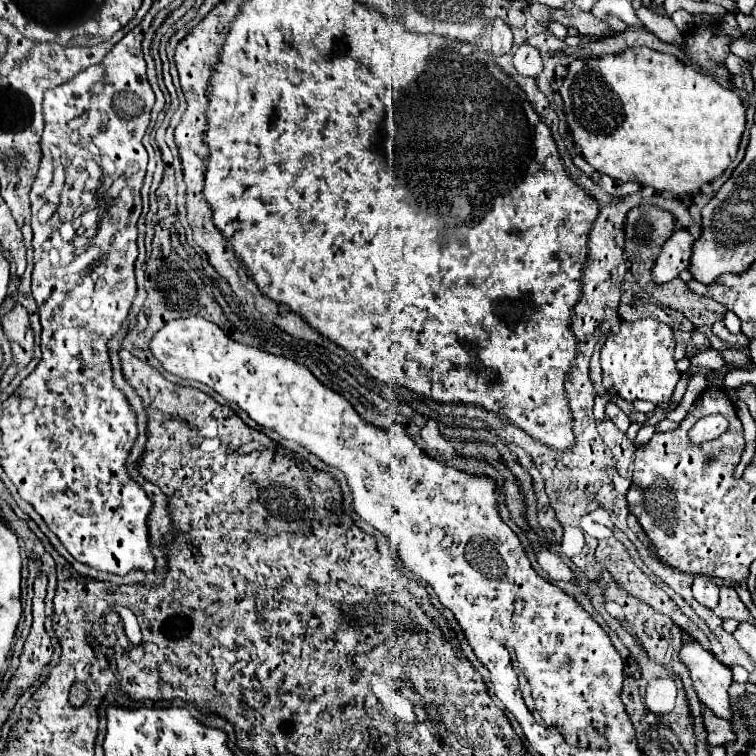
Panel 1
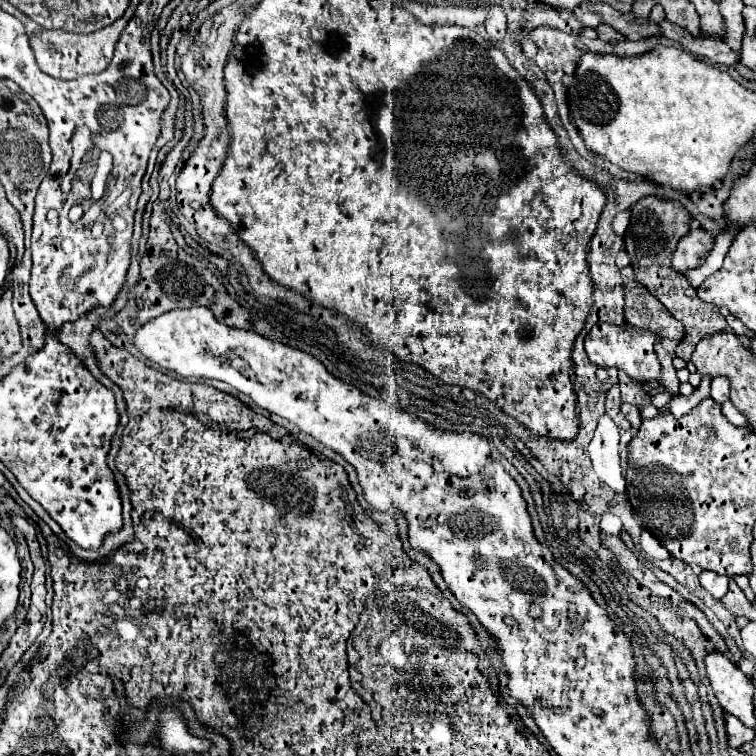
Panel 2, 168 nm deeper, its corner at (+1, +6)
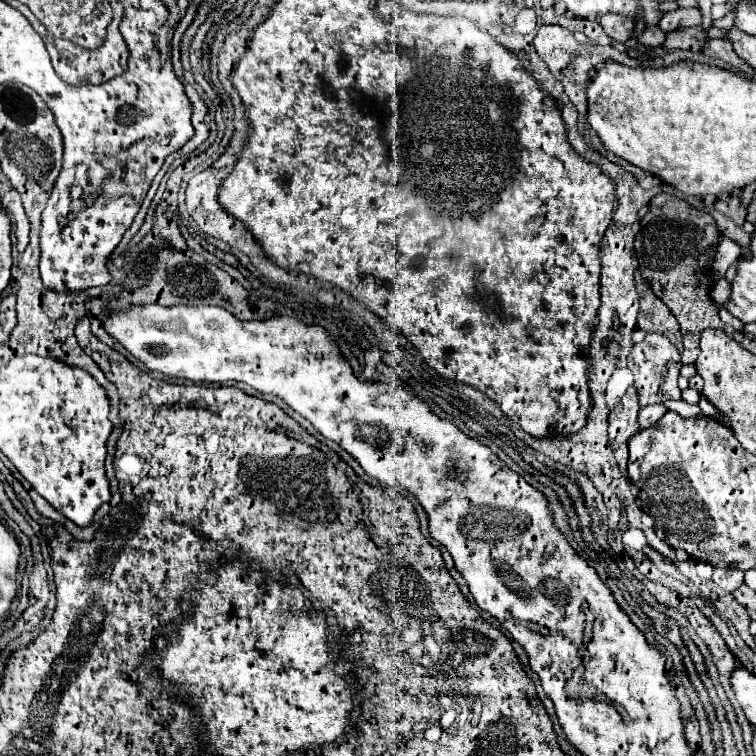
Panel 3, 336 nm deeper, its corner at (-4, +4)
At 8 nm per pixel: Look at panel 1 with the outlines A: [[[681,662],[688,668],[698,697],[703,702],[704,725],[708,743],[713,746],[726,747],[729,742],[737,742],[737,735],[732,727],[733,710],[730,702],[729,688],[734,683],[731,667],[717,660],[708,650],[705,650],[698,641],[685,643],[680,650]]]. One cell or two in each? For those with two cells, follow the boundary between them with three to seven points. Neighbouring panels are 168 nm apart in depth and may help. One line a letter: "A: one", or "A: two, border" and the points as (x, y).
A: two, border (704, 708), (706, 707), (713, 713), (730, 721)

